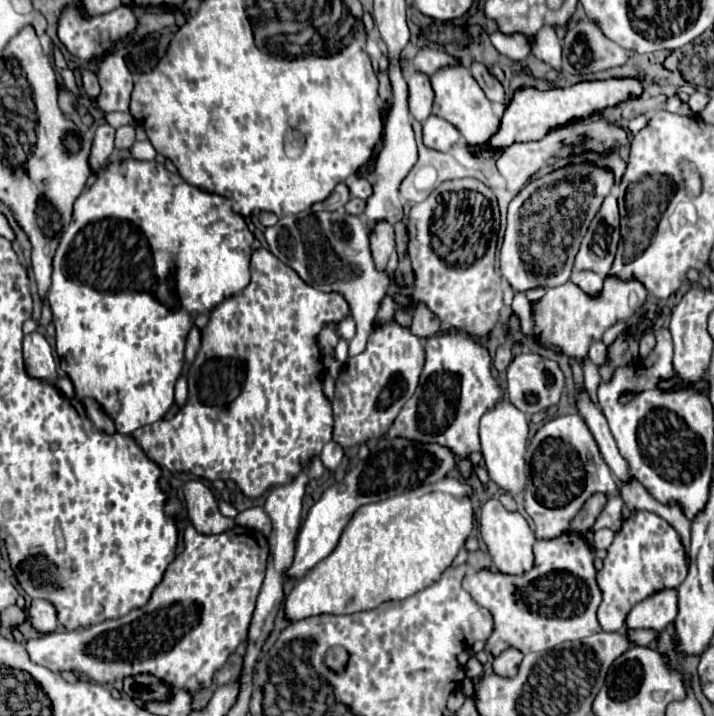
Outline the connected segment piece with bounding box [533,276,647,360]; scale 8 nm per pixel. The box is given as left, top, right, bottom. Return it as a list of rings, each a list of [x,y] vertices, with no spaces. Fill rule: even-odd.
[[[605,278],[605,290],[601,298],[589,298],[579,286],[567,282],[559,288],[549,288],[547,294],[533,304],[535,334],[543,346],[559,346],[563,354],[583,360],[587,356],[589,344],[601,340],[603,332],[619,320],[627,320],[643,306],[647,290],[639,282],[621,282],[619,278]]]

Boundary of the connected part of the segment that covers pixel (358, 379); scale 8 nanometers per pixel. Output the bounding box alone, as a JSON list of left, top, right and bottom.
[331,320,425,448]

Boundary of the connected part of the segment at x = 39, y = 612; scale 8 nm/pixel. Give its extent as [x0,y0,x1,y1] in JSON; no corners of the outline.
[29,600,57,632]

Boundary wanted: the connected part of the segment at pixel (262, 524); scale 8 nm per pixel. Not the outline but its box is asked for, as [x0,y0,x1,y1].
[235,508,271,536]

